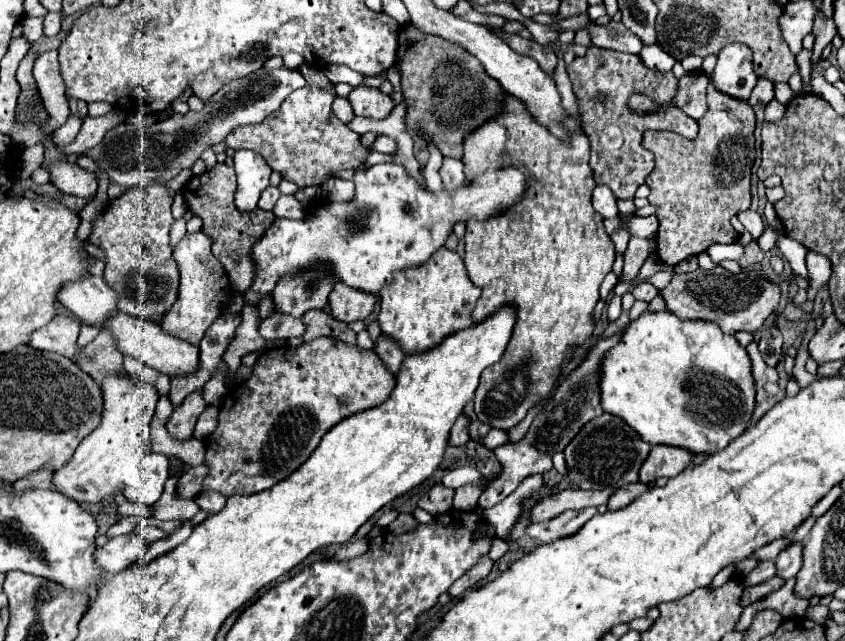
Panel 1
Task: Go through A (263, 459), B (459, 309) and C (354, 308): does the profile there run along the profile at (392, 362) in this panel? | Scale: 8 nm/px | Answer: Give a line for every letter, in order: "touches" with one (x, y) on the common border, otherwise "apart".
A: touches (383, 364)
B: touches (395, 342)
C: apart

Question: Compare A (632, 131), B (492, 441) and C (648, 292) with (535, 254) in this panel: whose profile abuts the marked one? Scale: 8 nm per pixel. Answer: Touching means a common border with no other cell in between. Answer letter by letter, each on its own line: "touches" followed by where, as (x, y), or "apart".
A: touches (589, 150)
B: touches (499, 428)
C: apart

